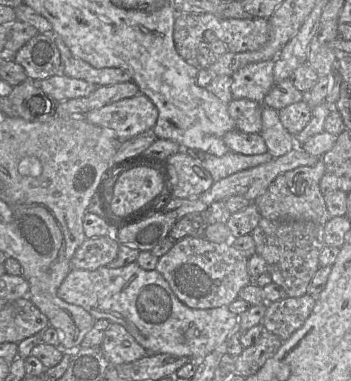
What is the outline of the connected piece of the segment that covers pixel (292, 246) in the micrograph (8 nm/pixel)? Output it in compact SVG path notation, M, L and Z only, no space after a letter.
M260 218L252 231L259 254L267 264L272 282L281 286L289 297L301 297L320 268L319 257L324 243L324 226L311 221L269 220Z

